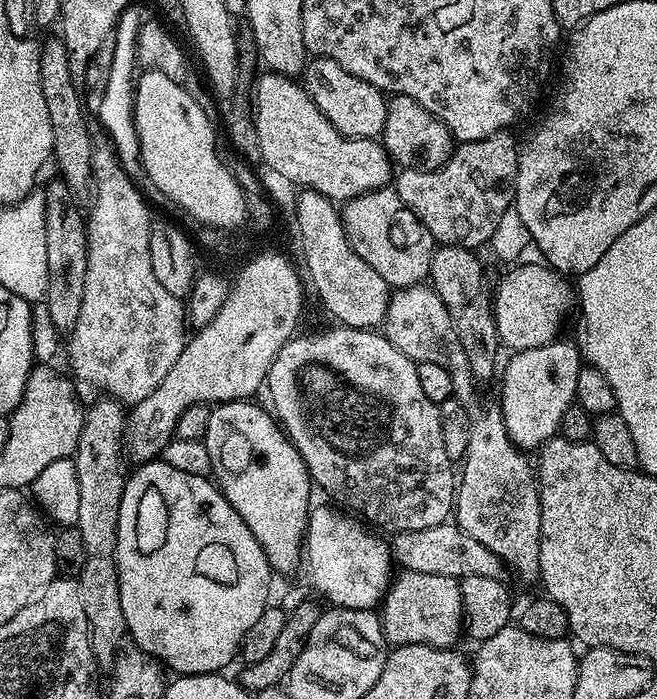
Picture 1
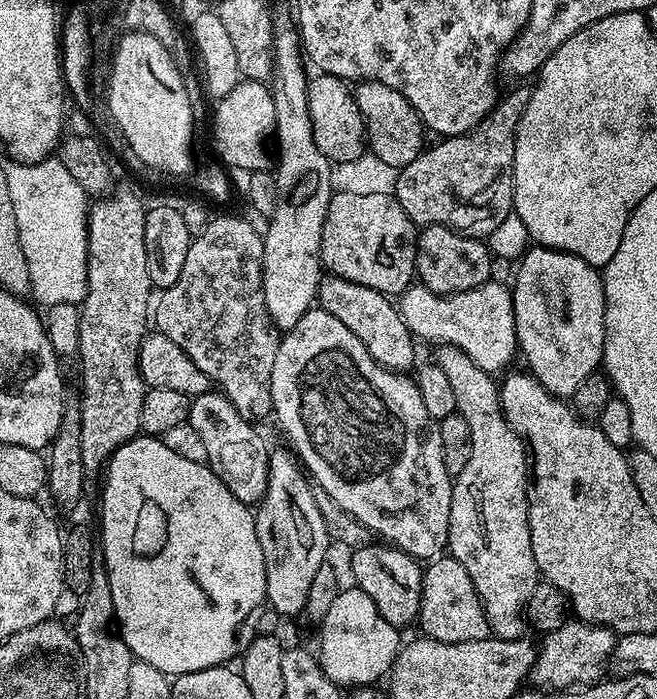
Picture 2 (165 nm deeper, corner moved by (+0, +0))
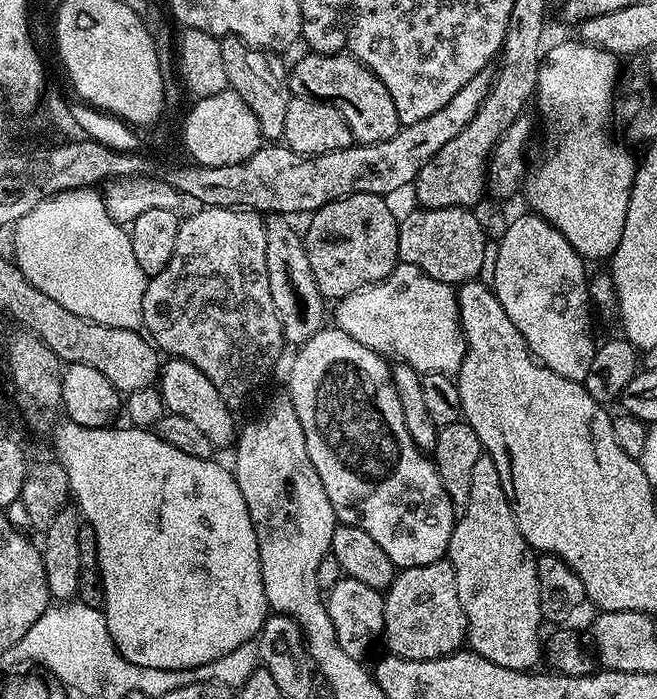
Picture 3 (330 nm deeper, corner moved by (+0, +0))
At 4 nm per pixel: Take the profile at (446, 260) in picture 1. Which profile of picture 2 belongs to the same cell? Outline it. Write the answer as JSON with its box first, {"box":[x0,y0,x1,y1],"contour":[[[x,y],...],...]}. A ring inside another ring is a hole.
{"box":[416,224,493,296],"contour":[[[429,224],[419,229],[416,238],[416,276],[419,283],[439,296],[465,292],[485,284],[491,274],[493,255],[483,239],[455,232],[441,224]]]}

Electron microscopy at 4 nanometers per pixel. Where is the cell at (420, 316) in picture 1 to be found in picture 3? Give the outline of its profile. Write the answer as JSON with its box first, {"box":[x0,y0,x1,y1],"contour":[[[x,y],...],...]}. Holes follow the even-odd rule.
{"box":[447,454,542,672],"contour":[[[486,454],[474,462],[470,477],[470,498],[463,505],[448,543],[447,560],[454,566],[454,582],[458,586],[458,602],[462,602],[462,614],[466,614],[468,634],[466,644],[471,651],[498,666],[526,672],[537,667],[542,660],[542,636],[540,640],[540,599],[538,598],[537,553],[522,538],[518,522],[512,513],[502,478],[498,478],[498,466]]]}

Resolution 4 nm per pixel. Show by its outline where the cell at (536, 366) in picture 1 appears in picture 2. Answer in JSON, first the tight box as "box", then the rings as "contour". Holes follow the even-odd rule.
{"box":[511,246,604,398],"contour":[[[532,246],[518,261],[511,285],[519,355],[524,356],[527,371],[550,394],[571,398],[574,390],[591,372],[601,367],[604,359],[604,278],[594,266],[582,262],[569,252]]]}

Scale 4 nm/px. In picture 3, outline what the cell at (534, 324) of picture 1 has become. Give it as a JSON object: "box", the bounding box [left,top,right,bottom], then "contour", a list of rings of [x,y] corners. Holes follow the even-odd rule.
{"box":[335,262,464,377],"contour":[[[403,262],[397,263],[384,280],[379,280],[349,296],[335,301],[336,320],[335,327],[341,328],[347,336],[354,338],[354,342],[362,342],[362,346],[379,352],[385,357],[395,358],[411,366],[415,372],[441,372],[447,376],[455,377],[464,361],[464,333],[460,330],[460,312],[456,308],[457,289],[446,282],[438,282],[430,278],[418,266],[410,266]]]}

